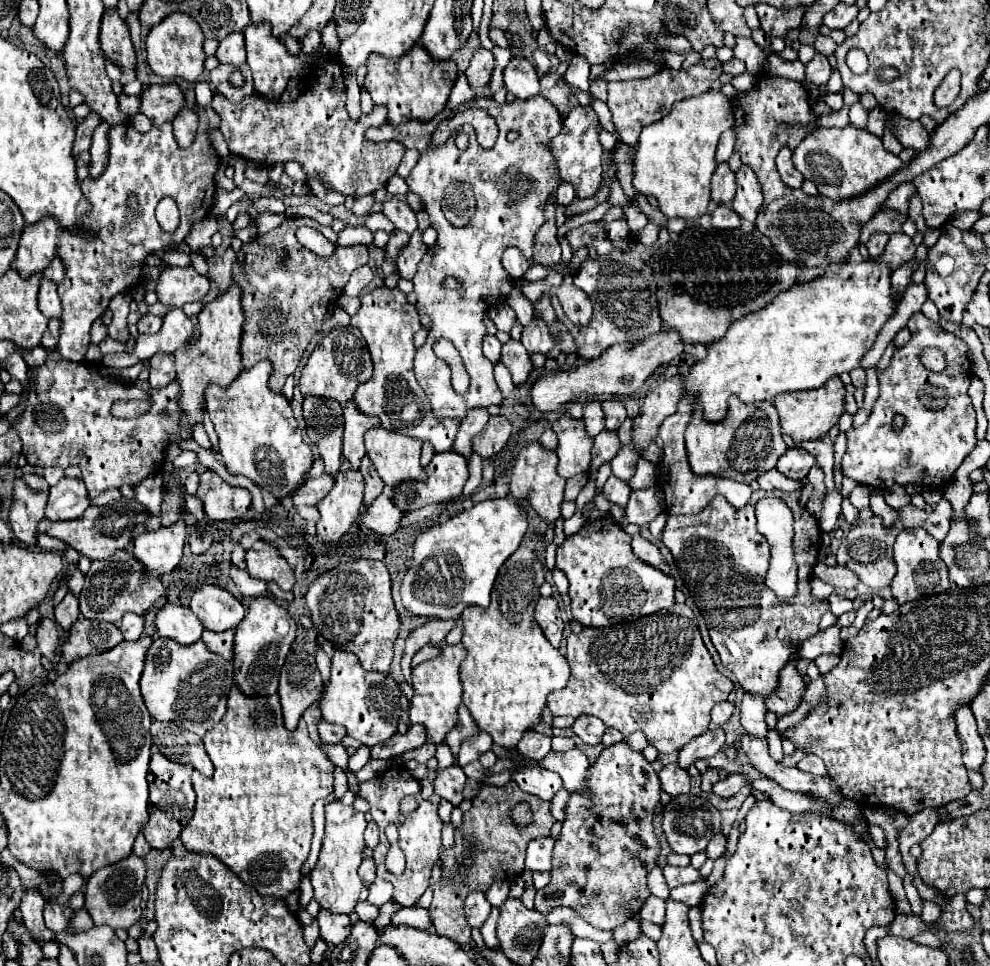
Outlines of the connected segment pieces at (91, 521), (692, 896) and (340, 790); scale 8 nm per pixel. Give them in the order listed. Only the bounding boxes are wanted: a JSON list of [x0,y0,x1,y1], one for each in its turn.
[[48,498,150,560],[670,880,708,906],[334,768,348,798]]

